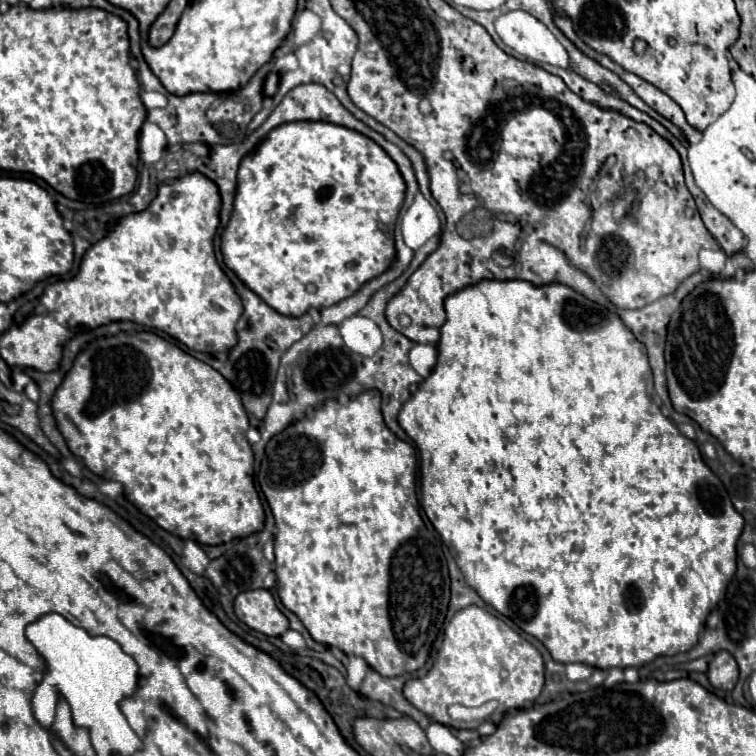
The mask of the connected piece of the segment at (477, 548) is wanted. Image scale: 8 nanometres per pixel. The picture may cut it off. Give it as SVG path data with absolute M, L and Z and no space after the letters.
M482 281L478 285L466 287L454 295L450 295L444 303L448 319L440 329L440 341L438 341L438 363L432 369L430 377L424 379L418 387L418 391L412 395L412 401L406 401L400 409L398 415L398 423L400 427L408 433L408 437L416 443L418 451L420 451L420 473L422 473L422 509L428 509L428 519L432 521L434 529L440 533L442 541L446 543L446 547L450 549L456 565L460 567L460 571L464 573L464 579L468 581L468 585L472 585L472 589L476 589L476 593L480 593L480 597L484 597L484 601L488 605L492 605L498 613L510 617L524 633L536 637L542 645L548 649L552 659L558 663L586 663L590 667L596 669L610 669L610 667L642 667L646 663L650 663L656 657L662 655L676 655L676 653L684 653L688 649L692 649L698 643L700 631L704 629L706 617L708 613L716 607L716 603L724 597L726 587L730 583L730 579L736 573L736 541L742 533L744 527L744 519L740 513L736 513L722 481L710 471L710 467L704 463L698 447L694 441L690 441L688 437L684 437L676 425L672 425L670 419L666 419L656 401L654 401L654 383L652 383L652 369L648 365L648 355L644 353L644 345L640 345L640 341L636 341L636 337L632 337L632 333L628 333L628 327L620 321L618 315L604 311L602 305L592 303L590 299L586 299L584 295L576 293L574 289L560 285L560 283L550 283L546 287L536 287L528 281Z

